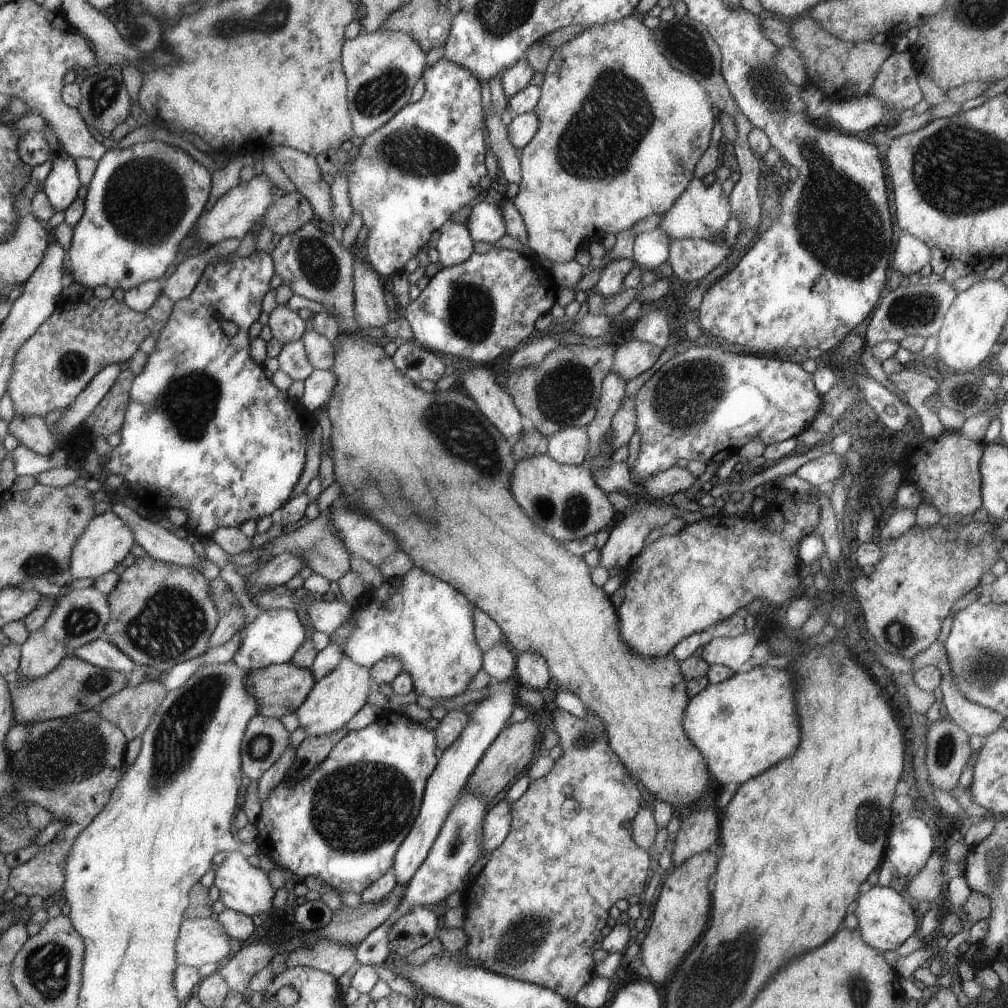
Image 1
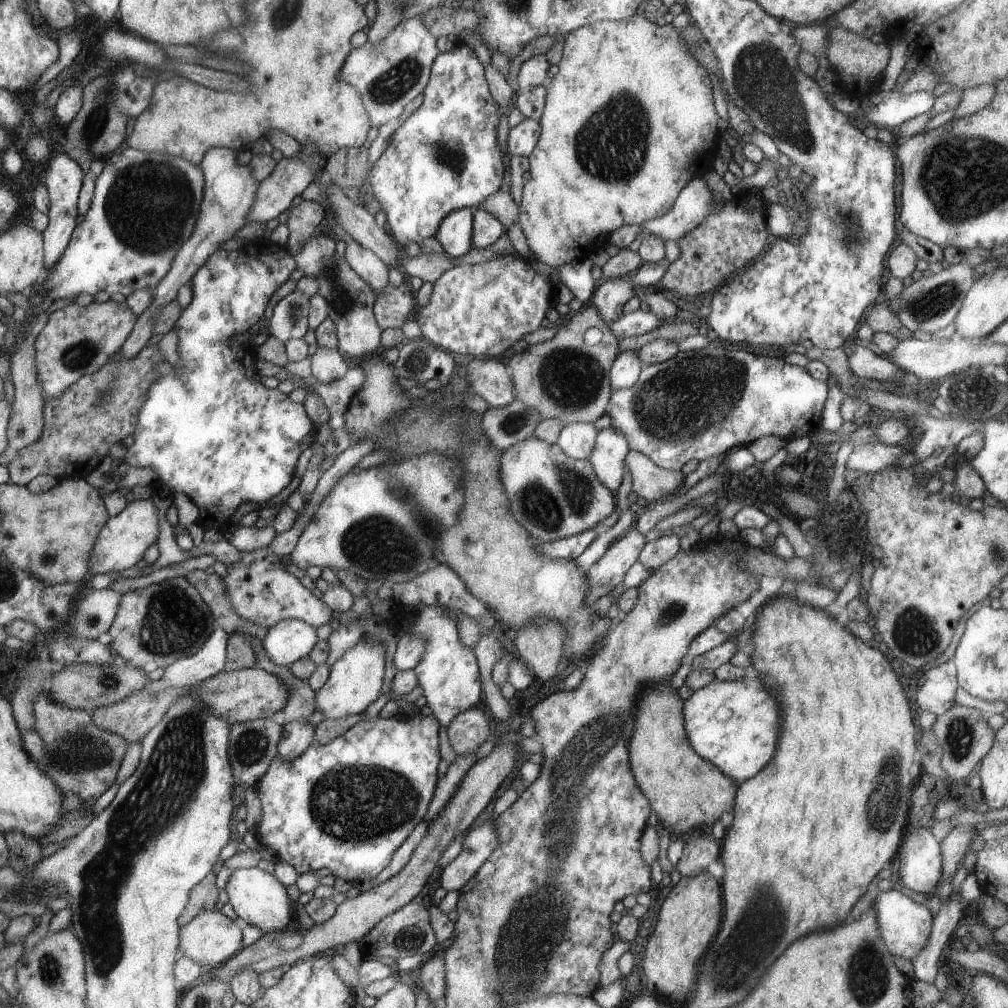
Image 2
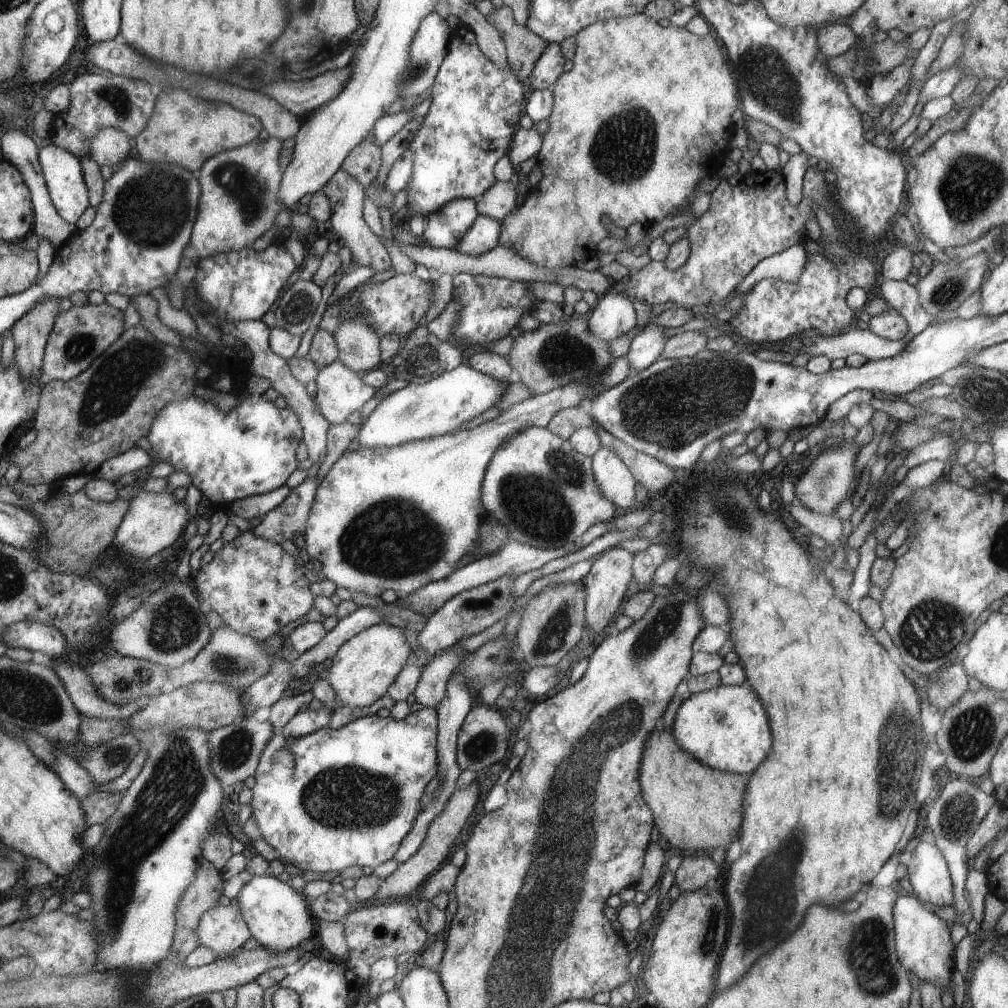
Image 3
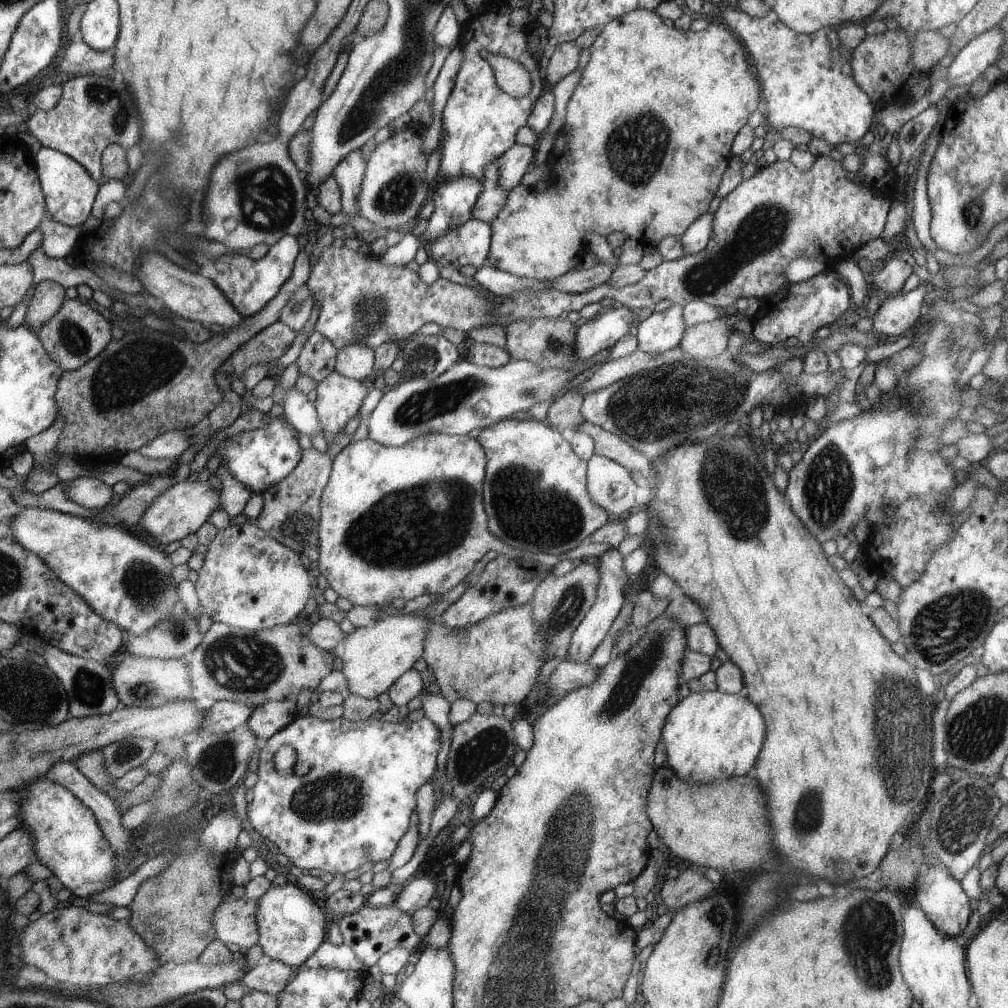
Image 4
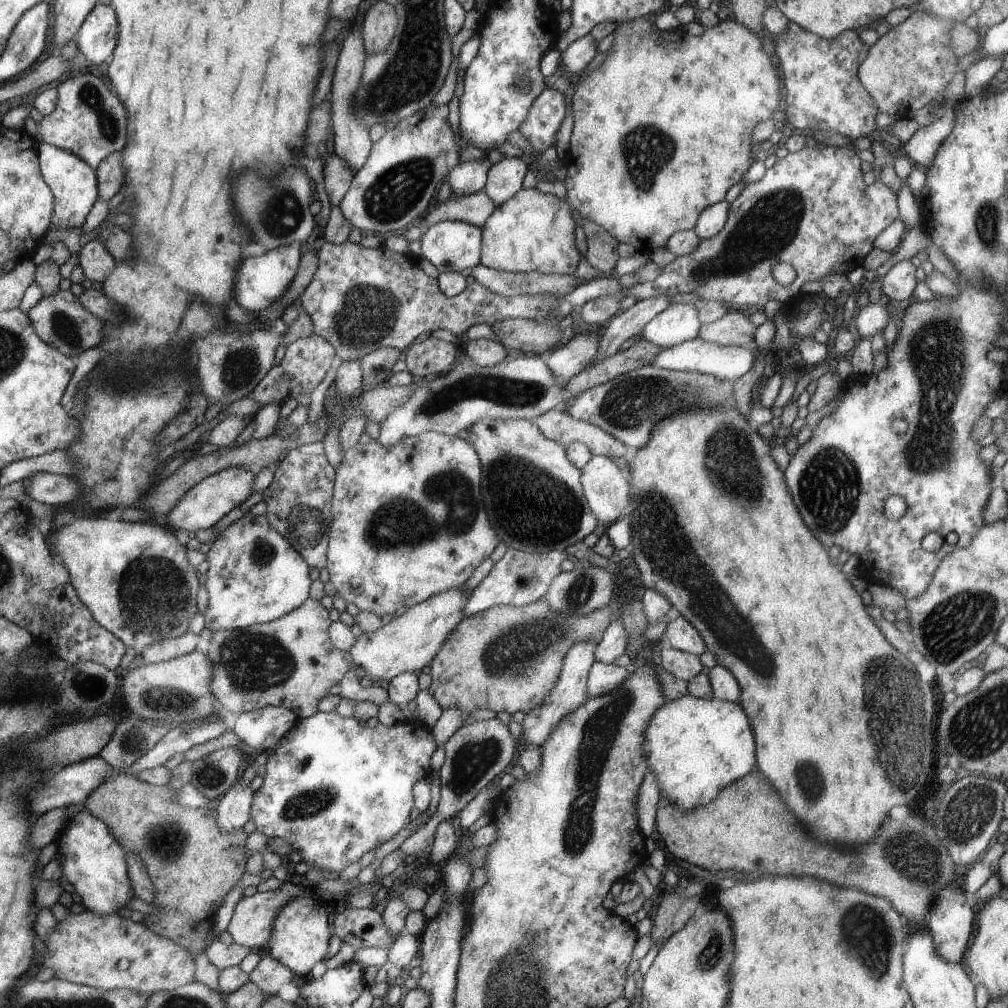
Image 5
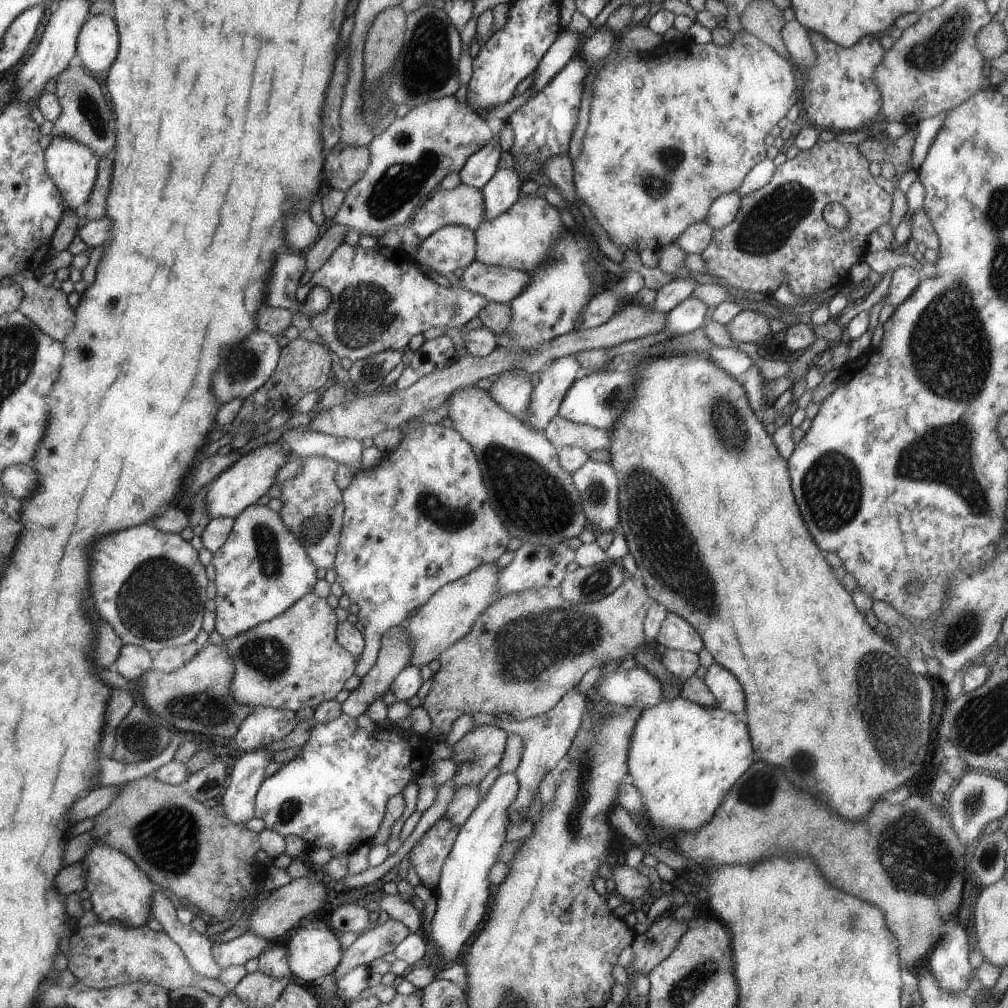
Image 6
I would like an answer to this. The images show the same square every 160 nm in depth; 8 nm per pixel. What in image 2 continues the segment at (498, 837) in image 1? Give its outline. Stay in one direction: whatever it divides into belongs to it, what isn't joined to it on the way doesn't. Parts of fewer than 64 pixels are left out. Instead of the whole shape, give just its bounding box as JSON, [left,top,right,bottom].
[440,821,497,891]

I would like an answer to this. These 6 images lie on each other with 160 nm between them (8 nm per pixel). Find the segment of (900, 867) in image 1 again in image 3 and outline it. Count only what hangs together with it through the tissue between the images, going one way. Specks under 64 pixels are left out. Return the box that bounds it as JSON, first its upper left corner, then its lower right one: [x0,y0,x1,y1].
[907,842,955,906]

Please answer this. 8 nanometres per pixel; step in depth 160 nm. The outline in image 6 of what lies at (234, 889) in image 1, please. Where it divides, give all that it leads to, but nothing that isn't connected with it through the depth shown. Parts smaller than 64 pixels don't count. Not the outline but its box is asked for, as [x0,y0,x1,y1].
[283,918,344,984]

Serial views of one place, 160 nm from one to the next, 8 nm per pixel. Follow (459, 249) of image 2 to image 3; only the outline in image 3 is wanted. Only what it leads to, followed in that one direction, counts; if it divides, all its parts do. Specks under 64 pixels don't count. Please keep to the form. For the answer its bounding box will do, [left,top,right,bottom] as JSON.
[419,199,479,249]

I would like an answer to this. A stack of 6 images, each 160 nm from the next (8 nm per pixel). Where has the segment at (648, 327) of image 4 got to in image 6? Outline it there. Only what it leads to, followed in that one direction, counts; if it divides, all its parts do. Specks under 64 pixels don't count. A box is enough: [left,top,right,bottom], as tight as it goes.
[665,296,706,336]

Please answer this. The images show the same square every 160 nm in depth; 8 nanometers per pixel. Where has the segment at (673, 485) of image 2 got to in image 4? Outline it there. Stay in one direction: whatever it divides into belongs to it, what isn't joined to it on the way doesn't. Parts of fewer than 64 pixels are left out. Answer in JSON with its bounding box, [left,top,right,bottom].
[576,421,652,475]

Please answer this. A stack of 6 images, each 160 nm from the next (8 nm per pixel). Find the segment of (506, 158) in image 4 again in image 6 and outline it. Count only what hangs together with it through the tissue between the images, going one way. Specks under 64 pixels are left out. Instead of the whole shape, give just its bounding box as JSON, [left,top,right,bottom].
[482,169,523,221]

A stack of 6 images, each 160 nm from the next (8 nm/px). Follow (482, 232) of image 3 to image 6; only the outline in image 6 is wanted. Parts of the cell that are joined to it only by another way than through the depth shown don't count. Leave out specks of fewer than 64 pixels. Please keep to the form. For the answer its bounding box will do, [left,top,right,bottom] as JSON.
[418,225,475,274]

